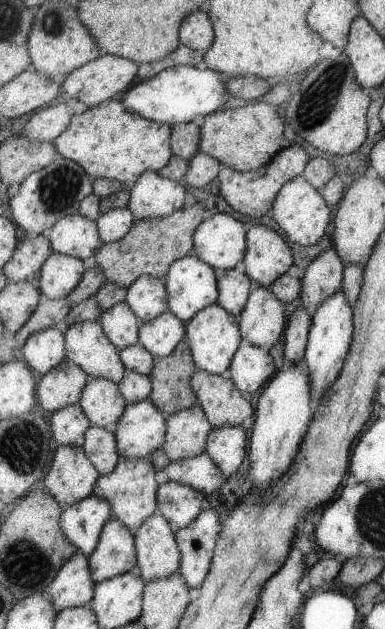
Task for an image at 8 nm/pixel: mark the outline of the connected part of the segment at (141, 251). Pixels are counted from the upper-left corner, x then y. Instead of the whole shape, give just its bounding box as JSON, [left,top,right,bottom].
[95,200,206,289]

